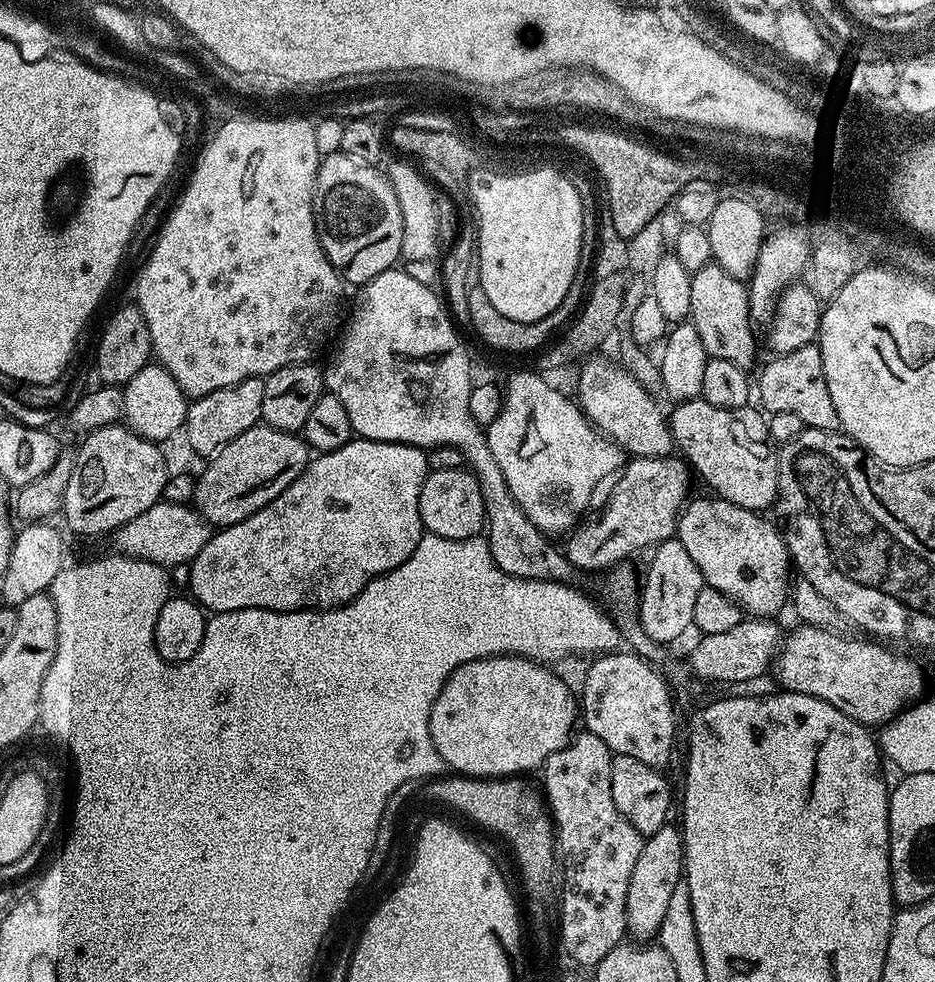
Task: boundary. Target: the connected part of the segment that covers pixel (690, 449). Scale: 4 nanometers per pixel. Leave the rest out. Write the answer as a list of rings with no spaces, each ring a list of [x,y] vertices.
[[[703,398],[681,400],[670,412],[670,427],[672,443],[678,449],[679,455],[690,465],[691,471],[696,472],[713,488],[715,495],[721,500],[728,500],[752,512],[768,510],[777,503],[778,470],[780,458],[773,441],[769,437],[768,420],[765,413],[756,406],[742,408],[719,408]]]

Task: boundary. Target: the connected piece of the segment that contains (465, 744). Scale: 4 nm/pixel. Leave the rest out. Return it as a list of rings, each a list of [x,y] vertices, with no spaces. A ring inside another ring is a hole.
[[[490,656],[487,660],[475,660],[458,666],[458,670],[454,670],[442,686],[434,706],[430,710],[430,738],[445,765],[456,774],[477,778],[503,778],[517,774],[528,774],[531,768],[539,769],[544,761],[550,758],[550,754],[565,748],[574,735],[574,729],[577,727],[577,725],[575,726],[576,722],[578,724],[578,700],[575,695],[572,697],[571,690],[551,672],[552,670],[551,667],[537,661],[527,660],[525,656]]]

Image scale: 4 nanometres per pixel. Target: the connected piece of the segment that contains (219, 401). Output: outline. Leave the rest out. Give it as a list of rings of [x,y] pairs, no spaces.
[[[252,376],[249,380],[243,380],[234,386],[214,390],[214,394],[195,397],[189,403],[188,416],[184,419],[183,427],[198,454],[211,458],[224,449],[227,444],[234,442],[234,438],[238,438],[238,434],[261,423],[263,389],[263,379],[259,376]]]

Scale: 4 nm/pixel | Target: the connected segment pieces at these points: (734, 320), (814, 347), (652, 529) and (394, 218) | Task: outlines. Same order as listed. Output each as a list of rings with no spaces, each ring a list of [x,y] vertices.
[[[714,262],[692,273],[690,282],[690,322],[702,338],[709,357],[722,362],[734,362],[734,366],[748,370],[756,360],[756,332],[748,305],[747,283],[722,270]]]
[[[819,343],[807,344],[802,350],[794,350],[785,356],[773,355],[771,359],[760,372],[759,407],[768,414],[796,414],[802,424],[810,428],[837,431],[840,419],[830,398],[830,386],[826,386]]]
[[[638,456],[629,461],[629,464],[627,461],[622,471],[615,477],[616,489],[613,490],[600,520],[592,520],[589,524],[581,523],[567,537],[569,540],[566,555],[573,569],[608,570],[632,558],[628,556],[642,551],[647,544],[655,546],[661,540],[675,537],[676,522],[680,519],[680,514],[690,496],[689,465],[683,459],[666,456]]]
[[[338,151],[332,156],[321,159],[320,169],[316,175],[312,209],[324,235],[324,252],[328,261],[336,267],[337,272],[349,285],[350,283],[356,284],[355,286],[369,284],[378,274],[393,267],[401,259],[402,210],[398,210],[398,198],[394,198],[394,190],[390,186],[387,175],[383,171],[376,171],[380,170],[354,162],[343,152]]]

